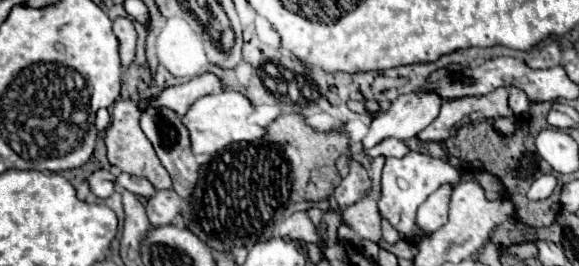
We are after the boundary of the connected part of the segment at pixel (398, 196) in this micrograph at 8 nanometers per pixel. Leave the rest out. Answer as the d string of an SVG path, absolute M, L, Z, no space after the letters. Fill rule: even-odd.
M408 153L404 159L388 157L382 169L382 195L378 201L378 211L398 231L400 239L408 243L412 241L418 243L424 237L424 233L416 225L418 205L424 203L428 195L434 193L438 187L442 185L456 187L460 181L462 181L462 173L442 159L432 159L430 155L424 155L424 153Z

